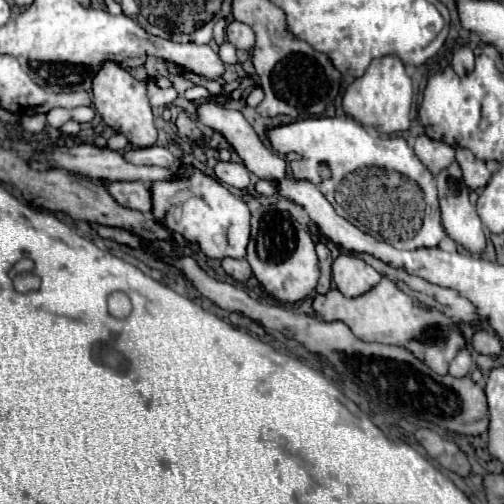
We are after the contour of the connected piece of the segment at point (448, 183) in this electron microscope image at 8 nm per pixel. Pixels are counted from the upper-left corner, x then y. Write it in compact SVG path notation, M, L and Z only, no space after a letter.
M452 163L438 175L438 197L442 225L448 237L470 253L482 253L486 249L486 235L480 217L468 199L458 163Z

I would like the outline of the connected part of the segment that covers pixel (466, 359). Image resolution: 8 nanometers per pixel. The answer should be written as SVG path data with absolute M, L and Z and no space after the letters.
M462 349L450 363L450 375L452 377L466 377L472 367L474 367L474 363L472 363L468 349Z

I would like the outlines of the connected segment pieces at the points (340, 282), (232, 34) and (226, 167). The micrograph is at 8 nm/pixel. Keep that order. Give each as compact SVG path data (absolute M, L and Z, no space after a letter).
M338 255L332 265L332 273L336 287L344 297L364 295L382 279L374 267L354 255Z
M230 21L226 27L226 37L236 49L250 51L254 47L254 31L240 21Z
M220 161L214 167L214 173L222 183L226 183L226 185L230 185L234 189L244 191L248 187L248 183L250 183L250 173L242 163L224 163L224 161Z

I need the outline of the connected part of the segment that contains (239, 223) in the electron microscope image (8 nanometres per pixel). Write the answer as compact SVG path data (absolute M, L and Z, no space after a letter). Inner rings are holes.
M210 183L206 185L208 189L204 191L204 195L200 197L188 197L182 205L184 205L184 213L182 213L182 205L174 205L166 211L164 217L164 225L174 231L180 233L184 239L188 239L190 243L198 243L198 247L202 247L202 253L210 259L224 259L224 257L234 257L234 259L242 259L246 257L246 245L250 239L250 211L246 207L246 203L242 199L238 199L236 195L230 193L230 189L226 189L220 183ZM208 201L224 201L224 203L232 203L232 205L224 205L224 207L214 207Z

